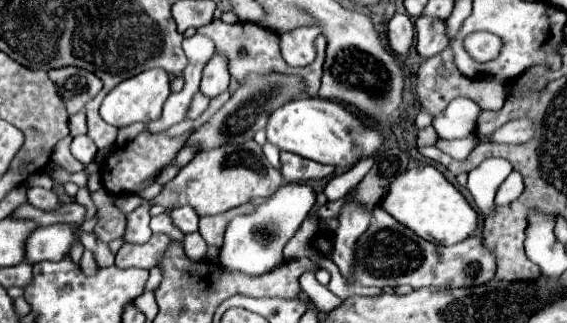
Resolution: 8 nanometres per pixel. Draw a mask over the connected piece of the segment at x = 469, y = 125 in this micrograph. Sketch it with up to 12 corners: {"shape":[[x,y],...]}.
{"shape":[[457,97],[433,119],[439,139],[473,133],[479,105]]}

